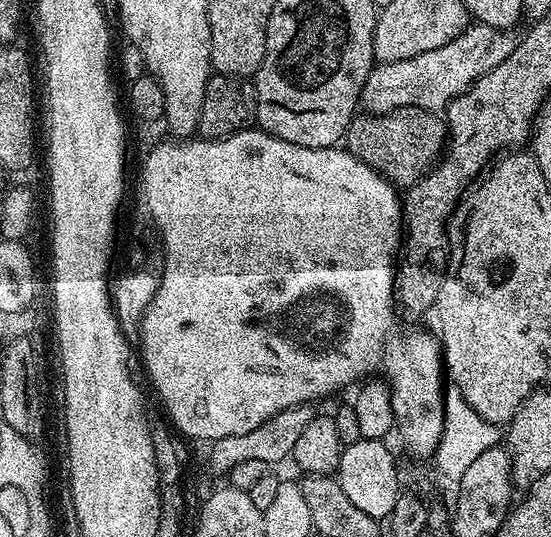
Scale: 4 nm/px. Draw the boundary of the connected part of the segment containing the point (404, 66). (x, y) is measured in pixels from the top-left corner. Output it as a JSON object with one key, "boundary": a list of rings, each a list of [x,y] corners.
{"boundary":[[[473,22],[461,35],[454,37],[454,41],[438,49],[418,53],[418,57],[373,66],[360,94],[363,110],[382,115],[404,106],[420,106],[430,111],[447,108],[453,99],[468,90],[476,80],[490,73],[494,65],[502,65],[502,61],[514,53],[518,39],[512,34],[508,29]]]}

